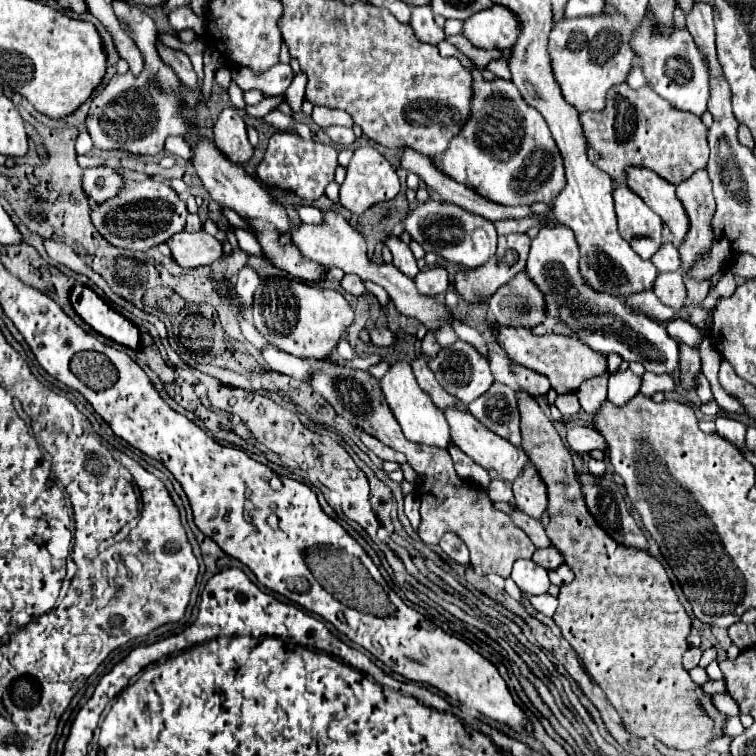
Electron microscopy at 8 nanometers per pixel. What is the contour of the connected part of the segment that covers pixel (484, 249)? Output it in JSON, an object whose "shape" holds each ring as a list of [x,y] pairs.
{"shape":[[[428,200],[424,204],[412,206],[404,218],[404,230],[412,236],[412,240],[416,240],[424,248],[424,252],[434,252],[458,266],[476,268],[496,254],[498,234],[494,224],[448,202]]]}

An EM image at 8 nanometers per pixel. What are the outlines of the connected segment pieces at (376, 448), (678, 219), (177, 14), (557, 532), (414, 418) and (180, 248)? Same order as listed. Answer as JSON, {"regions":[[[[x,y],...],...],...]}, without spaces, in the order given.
{"regions":[[[[360,432],[360,440],[362,440],[364,446],[368,446],[380,460],[392,460],[392,462],[398,462],[398,464],[404,464],[404,462],[406,462],[406,456],[404,456],[404,454],[388,448],[386,444],[382,444],[380,440],[372,438],[372,436],[366,434],[366,432]]],[[[630,168],[626,172],[626,184],[664,220],[664,224],[674,232],[678,240],[684,240],[688,232],[688,216],[670,182],[652,170]]],[[[180,6],[180,8],[174,8],[170,14],[168,14],[168,20],[170,20],[170,26],[180,32],[180,30],[194,30],[198,36],[206,34],[206,18],[200,18],[192,12],[190,6]]],[[[518,392],[518,408],[522,416],[522,450],[536,466],[540,478],[548,488],[548,524],[546,534],[564,556],[564,562],[572,568],[574,582],[560,588],[558,608],[554,622],[560,626],[562,636],[572,644],[584,662],[586,672],[602,688],[608,702],[622,718],[622,726],[638,738],[656,738],[662,744],[678,750],[704,748],[712,736],[722,736],[722,724],[726,714],[718,712],[712,704],[712,696],[704,694],[700,686],[692,682],[682,666],[682,656],[688,650],[686,638],[690,636],[690,616],[678,602],[672,582],[664,566],[648,552],[626,548],[616,544],[588,514],[584,504],[582,486],[576,480],[570,450],[554,430],[550,418],[542,412],[538,402],[526,392]]],[[[408,362],[390,364],[390,370],[380,380],[380,388],[382,388],[382,392],[386,396],[386,402],[392,410],[392,414],[396,416],[396,420],[400,422],[400,426],[404,430],[404,436],[408,440],[428,444],[428,446],[438,446],[438,448],[446,448],[450,444],[450,430],[448,430],[448,422],[444,418],[444,412],[418,386]]],[[[204,230],[196,234],[180,232],[168,240],[168,246],[172,250],[172,258],[182,268],[214,264],[222,256],[222,244]]]]}

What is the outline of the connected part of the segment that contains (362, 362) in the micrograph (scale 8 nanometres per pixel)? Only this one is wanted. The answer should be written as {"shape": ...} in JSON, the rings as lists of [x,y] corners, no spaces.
{"shape":[[[356,356],[354,360],[350,360],[350,362],[342,362],[344,366],[348,366],[348,368],[358,368],[358,370],[366,370],[366,368],[370,368],[372,364],[376,364],[380,360],[380,356],[366,356],[366,358],[360,358],[360,356]]]}

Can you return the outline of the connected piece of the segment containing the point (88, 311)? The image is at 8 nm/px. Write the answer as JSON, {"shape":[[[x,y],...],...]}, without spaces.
{"shape":[[[76,284],[70,290],[70,302],[74,312],[98,334],[128,346],[128,348],[140,348],[140,332],[138,328],[126,320],[122,314],[112,310],[106,302],[102,302],[100,296],[96,296],[94,290],[88,286]]]}

